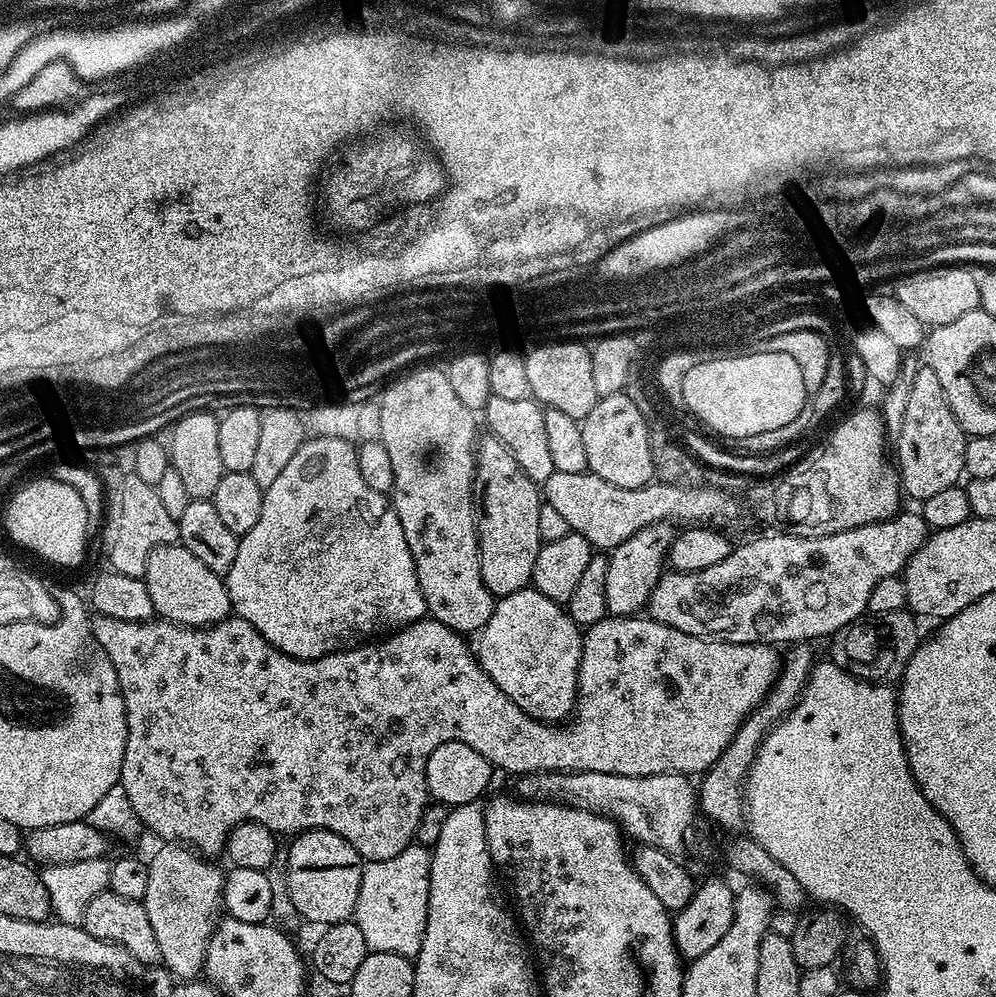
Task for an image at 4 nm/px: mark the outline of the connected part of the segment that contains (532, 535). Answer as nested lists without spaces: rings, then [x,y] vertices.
[[[495,438],[479,445],[474,488],[478,493],[476,534],[480,538],[482,582],[486,582],[493,596],[509,596],[532,582],[534,558],[538,558],[542,543],[538,534],[542,492],[537,481],[531,480],[522,466],[518,466],[514,454]]]

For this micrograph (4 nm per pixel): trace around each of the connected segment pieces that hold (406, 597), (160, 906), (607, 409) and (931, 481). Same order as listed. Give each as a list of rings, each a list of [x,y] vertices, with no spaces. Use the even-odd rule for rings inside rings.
[[[306,439],[298,454],[290,458],[286,470],[264,489],[262,514],[258,514],[258,522],[239,541],[234,566],[224,576],[232,612],[250,622],[266,642],[287,656],[299,660],[322,658],[425,619],[428,607],[418,586],[406,534],[402,534],[402,522],[398,522],[389,497],[366,486],[366,478],[358,470],[356,448],[347,439]]]
[[[164,842],[159,846],[161,848],[153,854],[152,860],[147,861],[150,879],[146,881],[146,894],[142,901],[146,918],[150,918],[154,938],[158,938],[158,950],[163,967],[167,968],[177,981],[195,980],[203,973],[206,946],[222,912],[226,872],[223,867],[220,869],[216,862],[201,856],[191,847],[175,842]]]
[[[625,391],[599,397],[580,429],[582,443],[586,445],[588,471],[619,488],[644,488],[653,483],[657,464],[652,457],[648,420]]]
[[[923,366],[911,377],[910,402],[906,402],[906,418],[902,422],[896,439],[894,460],[903,491],[922,502],[946,490],[946,486],[957,483],[965,475],[964,442],[966,434],[958,426],[948,405],[942,382],[931,366]]]

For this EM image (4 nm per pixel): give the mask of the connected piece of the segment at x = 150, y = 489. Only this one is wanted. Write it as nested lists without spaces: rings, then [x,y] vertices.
[[[107,463],[102,468],[102,484],[106,489],[106,515],[103,517],[104,524],[104,556],[108,559],[107,567],[118,574],[130,574],[131,576],[143,577],[146,570],[146,558],[150,558],[150,550],[154,550],[163,544],[174,544],[180,539],[180,526],[170,514],[162,507],[162,498],[158,498],[155,487],[131,470],[119,468],[119,463]]]

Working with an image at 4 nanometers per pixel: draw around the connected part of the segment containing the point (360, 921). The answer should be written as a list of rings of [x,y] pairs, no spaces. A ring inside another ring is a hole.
[[[409,844],[402,854],[385,860],[369,860],[362,870],[362,886],[354,922],[366,938],[366,946],[374,952],[389,952],[414,958],[420,953],[426,930],[428,903],[430,902],[431,851],[425,845]]]

